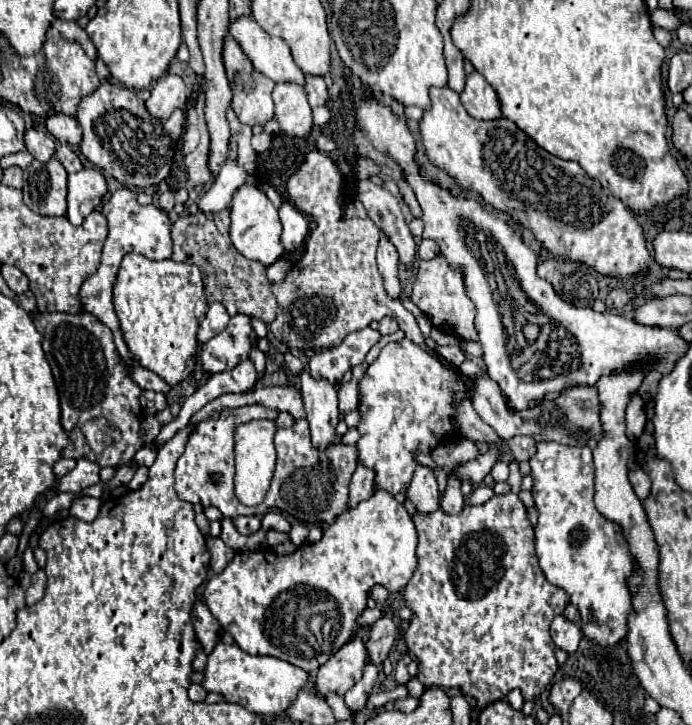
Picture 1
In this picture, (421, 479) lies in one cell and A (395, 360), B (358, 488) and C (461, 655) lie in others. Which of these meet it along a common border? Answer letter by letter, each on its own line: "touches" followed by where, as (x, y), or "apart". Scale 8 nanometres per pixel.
A: touches (411, 479)
B: apart
C: touches (428, 512)

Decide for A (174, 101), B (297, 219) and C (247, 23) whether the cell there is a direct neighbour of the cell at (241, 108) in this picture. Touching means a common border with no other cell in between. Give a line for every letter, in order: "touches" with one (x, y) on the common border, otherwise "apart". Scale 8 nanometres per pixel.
A: apart
B: apart
C: touches (250, 59)

